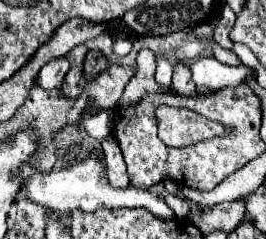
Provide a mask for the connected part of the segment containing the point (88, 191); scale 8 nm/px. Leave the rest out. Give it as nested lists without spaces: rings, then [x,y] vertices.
[[[88,158],[76,166],[70,168],[60,168],[60,170],[52,170],[50,174],[32,174],[26,176],[24,182],[24,190],[26,190],[26,198],[34,204],[42,204],[54,210],[62,210],[62,212],[72,212],[72,210],[84,210],[84,212],[94,212],[98,206],[108,206],[108,208],[146,208],[150,210],[154,216],[164,218],[164,220],[173,219],[174,212],[166,206],[166,202],[154,194],[150,194],[148,190],[140,190],[140,188],[112,188],[108,182],[102,180],[104,178],[104,164],[98,158]]]

